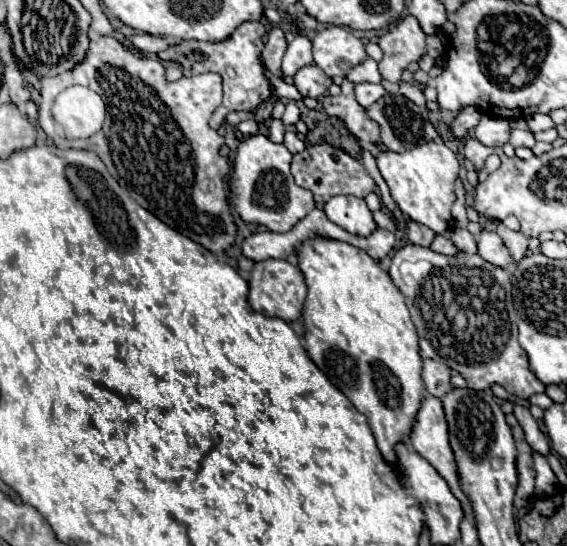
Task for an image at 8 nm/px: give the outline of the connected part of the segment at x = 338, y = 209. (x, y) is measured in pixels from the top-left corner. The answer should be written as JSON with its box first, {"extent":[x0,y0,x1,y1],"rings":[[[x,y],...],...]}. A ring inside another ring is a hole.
{"extent":[324,195,376,235],"rings":[[[336,195],[324,205],[324,213],[330,221],[354,235],[368,235],[376,227],[366,201],[360,197]]]}

